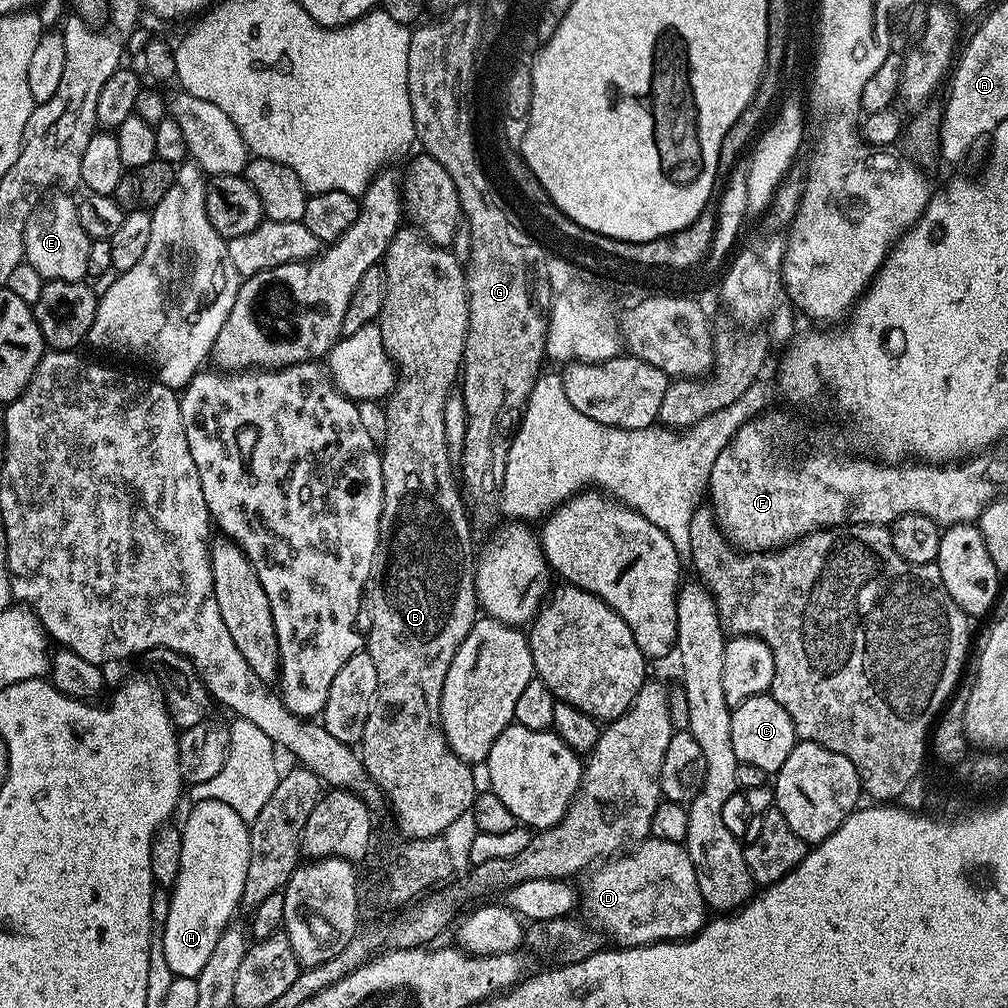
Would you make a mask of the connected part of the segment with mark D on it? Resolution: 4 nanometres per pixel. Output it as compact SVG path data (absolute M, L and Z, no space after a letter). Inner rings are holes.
M646 839L627 854L601 863L587 876L584 892L582 888L583 919L620 948L686 940L695 936L706 923L702 890L698 890L698 878L688 849L681 843Z

